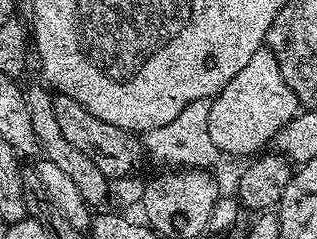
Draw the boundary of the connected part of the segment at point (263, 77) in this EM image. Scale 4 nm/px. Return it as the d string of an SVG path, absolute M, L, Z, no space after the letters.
M263 45L252 53L248 65L244 65L244 69L240 69L240 73L236 73L228 85L224 85L222 92L210 100L208 133L223 156L250 157L261 152L265 143L273 141L280 129L287 127L299 111L296 93L288 89L288 81L284 81L284 73L280 73L276 57L269 47Z

